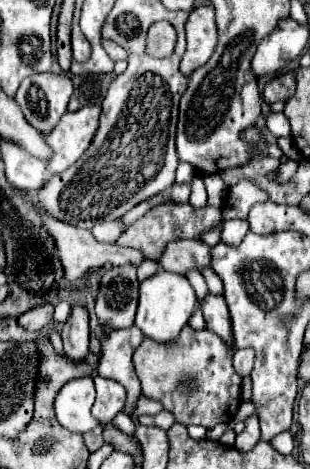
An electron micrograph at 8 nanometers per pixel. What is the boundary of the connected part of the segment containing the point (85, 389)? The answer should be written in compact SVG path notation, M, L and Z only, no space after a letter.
M80 377L68 381L56 395L54 403L60 425L76 433L92 431L98 425L98 421L92 415L94 395L96 393L92 377Z

